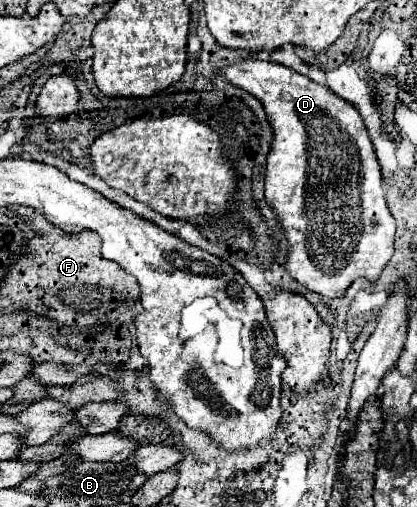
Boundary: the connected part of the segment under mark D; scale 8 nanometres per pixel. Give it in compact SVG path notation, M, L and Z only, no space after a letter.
M247 59L219 69L223 81L257 97L273 129L265 167L265 201L275 211L287 239L285 267L309 291L325 297L343 297L355 279L375 283L393 255L395 219L385 201L381 167L359 111L325 85L271 61Z

